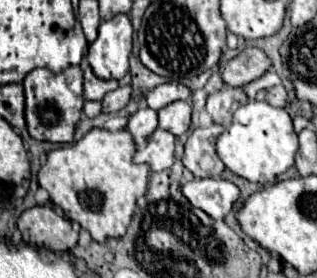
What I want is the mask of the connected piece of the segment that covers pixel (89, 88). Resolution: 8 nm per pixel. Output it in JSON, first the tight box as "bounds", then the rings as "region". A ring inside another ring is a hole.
{"bounds":[80,61,118,101],"region":[[[86,61],[80,67],[84,71],[84,99],[86,101],[100,101],[106,93],[110,93],[110,91],[114,91],[118,87],[118,81],[116,79],[110,79],[110,81],[98,79],[94,75],[92,67]]]}

